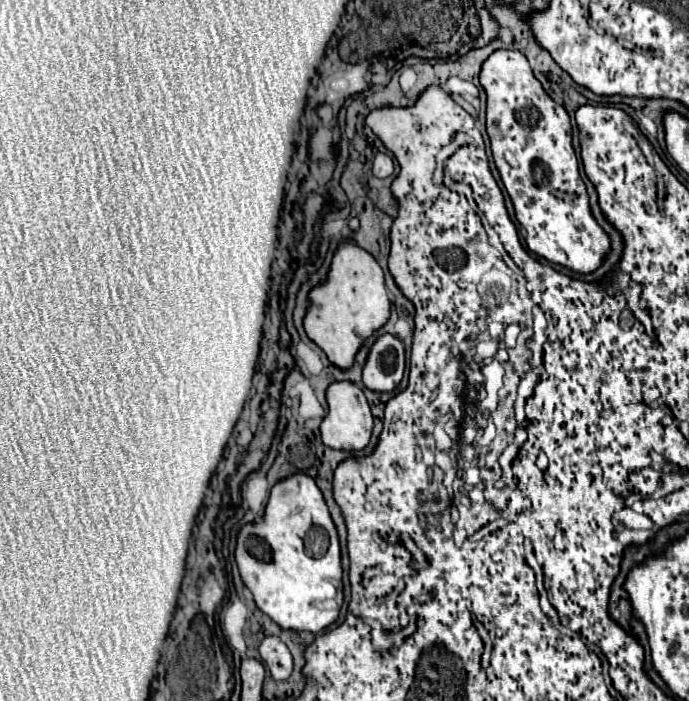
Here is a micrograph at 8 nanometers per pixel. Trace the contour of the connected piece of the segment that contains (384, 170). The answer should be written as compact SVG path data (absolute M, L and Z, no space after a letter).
M378 153L376 159L374 159L374 165L372 165L372 173L380 179L386 179L394 173L394 161L390 155L386 153Z

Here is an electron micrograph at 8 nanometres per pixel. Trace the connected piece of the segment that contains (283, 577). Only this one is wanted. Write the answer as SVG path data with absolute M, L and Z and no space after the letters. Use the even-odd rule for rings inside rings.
M292 475L274 485L264 521L260 525L246 525L238 535L236 563L258 609L282 629L308 631L316 635L338 619L344 603L340 539L324 497L308 475ZM258 549L270 549L270 559L260 559Z

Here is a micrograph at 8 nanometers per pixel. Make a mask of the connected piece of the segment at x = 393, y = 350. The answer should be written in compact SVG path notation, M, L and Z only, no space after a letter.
M382 335L370 349L362 381L370 391L390 393L404 377L404 345L394 335Z

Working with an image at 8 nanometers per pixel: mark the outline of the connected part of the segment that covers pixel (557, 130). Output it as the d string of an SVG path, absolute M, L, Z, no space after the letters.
M494 51L482 65L480 85L488 95L486 129L492 145L492 155L500 171L502 183L514 203L516 219L528 233L526 243L530 251L574 273L594 273L610 253L610 237L598 225L590 211L590 195L580 175L580 163L572 145L572 123L568 111L544 91L542 83L534 77L528 59L520 51Z

